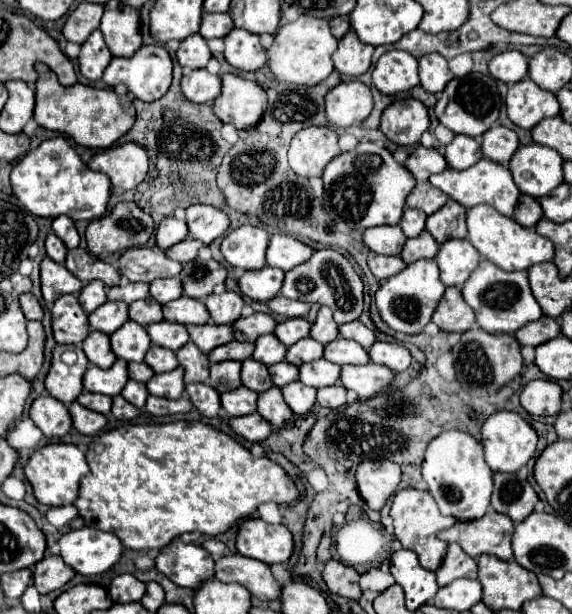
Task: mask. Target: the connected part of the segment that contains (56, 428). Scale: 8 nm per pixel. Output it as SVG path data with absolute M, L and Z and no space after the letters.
M46 393L36 397L30 405L30 419L48 439L64 437L72 429L72 417L66 405Z

